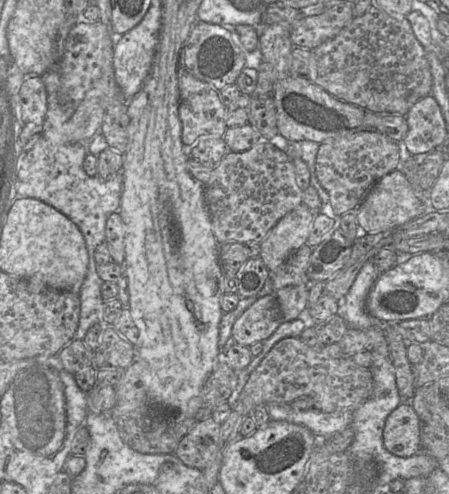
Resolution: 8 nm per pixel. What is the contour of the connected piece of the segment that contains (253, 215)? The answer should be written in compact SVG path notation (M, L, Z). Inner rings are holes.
M261 140L243 152L227 152L213 168L209 181L204 184L204 198L210 214L213 234L218 244L238 242L261 243L276 223L302 204L303 190L298 186L292 158L267 140Z

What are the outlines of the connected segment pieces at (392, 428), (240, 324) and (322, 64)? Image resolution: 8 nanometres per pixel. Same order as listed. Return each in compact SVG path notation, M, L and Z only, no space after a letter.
M402 402L387 417L383 444L388 452L409 458L421 450L420 418L410 402Z
M275 294L259 298L235 321L231 337L237 344L251 346L269 338L283 321Z
M372 5L364 15L360 17L354 17L349 26L344 28L335 38L321 44L315 49L311 50L313 56L310 63L310 81L328 92L333 97L344 101L348 104L353 104L363 108L365 111L390 113L405 116L409 109L419 99L431 95L432 90L432 75L430 71L430 65L427 59L427 50L420 44L415 37L412 27L406 17L394 17L385 11L378 8L376 5Z

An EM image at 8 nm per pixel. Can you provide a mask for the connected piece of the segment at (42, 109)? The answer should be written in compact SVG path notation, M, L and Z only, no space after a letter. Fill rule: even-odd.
M27 75L23 81L18 98L23 123L42 124L47 112L47 91L42 75Z

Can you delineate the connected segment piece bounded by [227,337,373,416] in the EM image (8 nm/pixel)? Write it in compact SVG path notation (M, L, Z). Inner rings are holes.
M287 337L277 342L261 363L250 373L248 381L240 394L235 391L228 398L227 403L231 409L244 415L251 415L259 405L268 403L291 403L292 401L309 396L313 399L313 408L324 413L337 411L354 412L360 408L372 395L373 378L369 368L362 368L347 356L332 358L323 354L321 349L315 349L306 345L300 337Z

